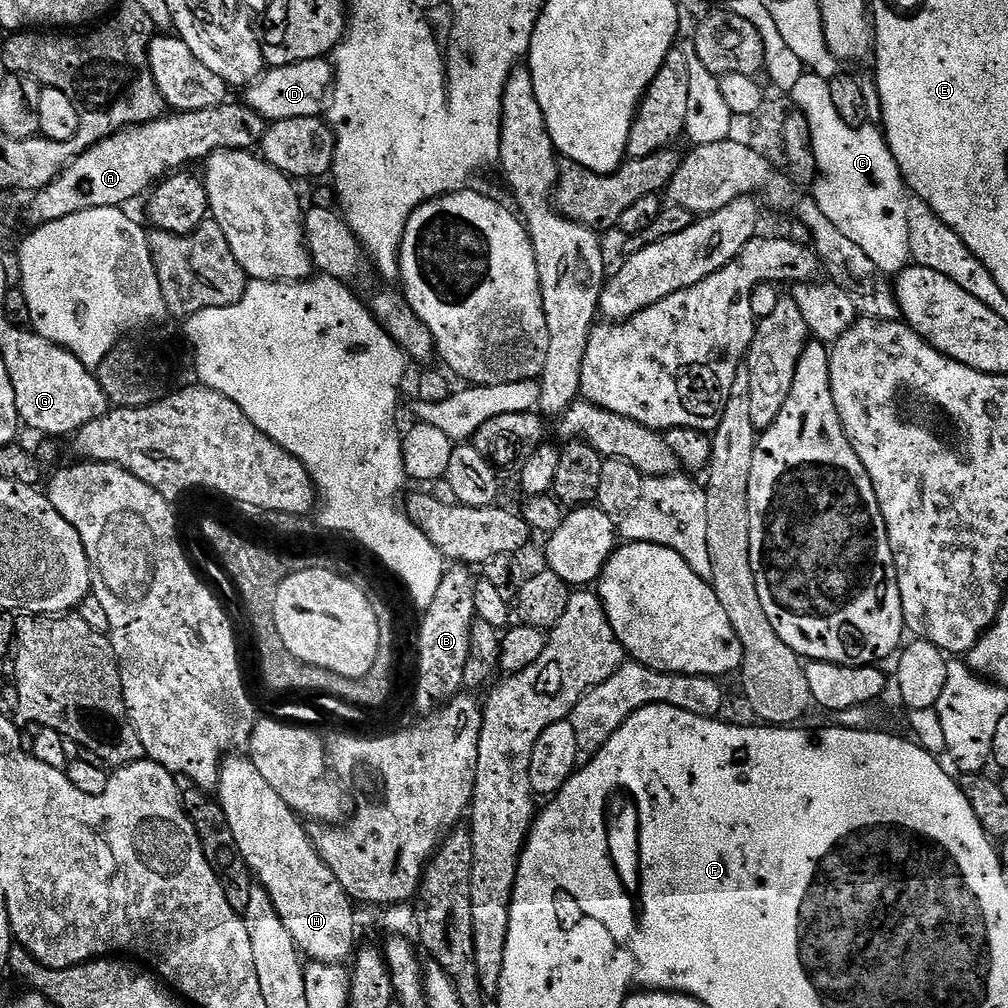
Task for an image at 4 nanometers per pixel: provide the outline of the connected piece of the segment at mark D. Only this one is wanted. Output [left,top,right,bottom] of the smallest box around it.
[246,59,334,122]

